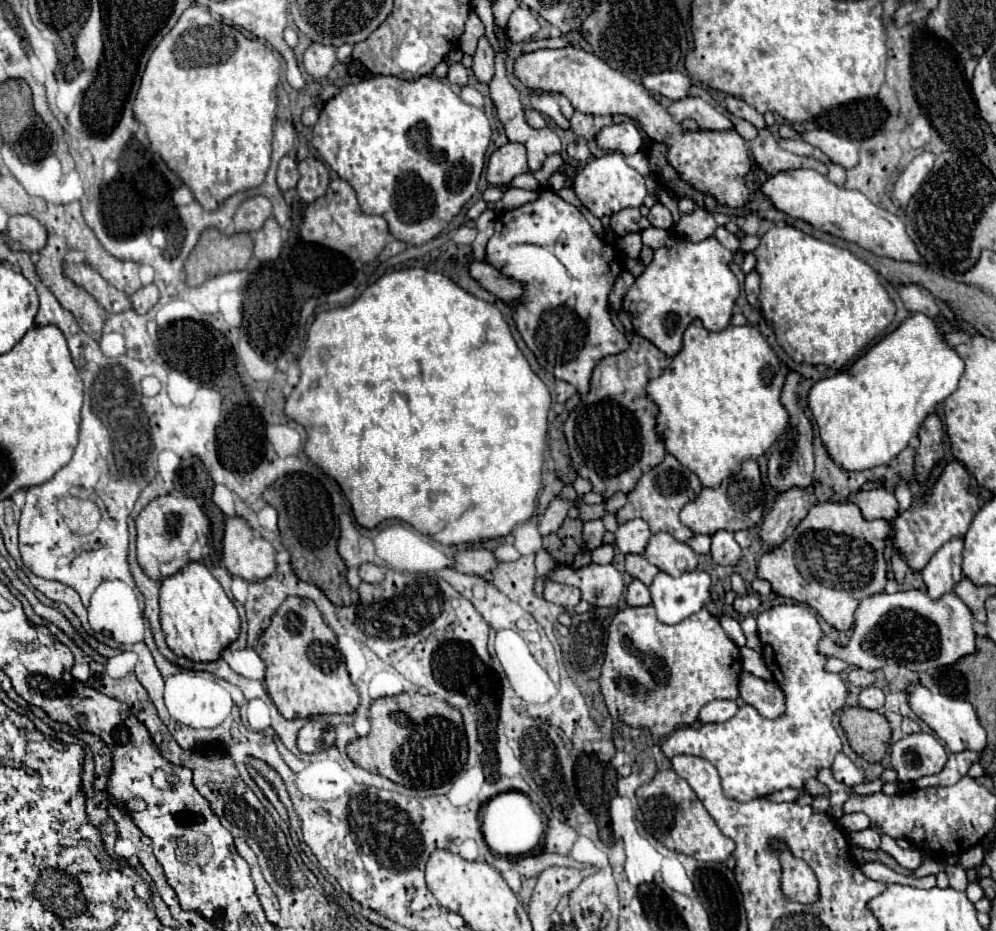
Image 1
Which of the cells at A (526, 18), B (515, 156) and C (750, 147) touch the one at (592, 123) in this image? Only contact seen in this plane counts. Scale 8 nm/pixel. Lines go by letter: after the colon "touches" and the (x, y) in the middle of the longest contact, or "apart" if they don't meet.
A: apart
B: apart
C: touches (592, 113)

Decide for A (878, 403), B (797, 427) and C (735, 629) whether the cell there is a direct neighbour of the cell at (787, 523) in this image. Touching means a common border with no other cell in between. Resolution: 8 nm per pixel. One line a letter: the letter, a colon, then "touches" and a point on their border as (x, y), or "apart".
A: apart
B: touches (795, 489)
C: apart

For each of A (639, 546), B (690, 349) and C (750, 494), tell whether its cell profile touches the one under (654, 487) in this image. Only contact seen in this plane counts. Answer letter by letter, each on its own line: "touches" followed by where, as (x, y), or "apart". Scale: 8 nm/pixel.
A: touches (642, 520)
B: touches (686, 468)
C: touches (682, 508)

